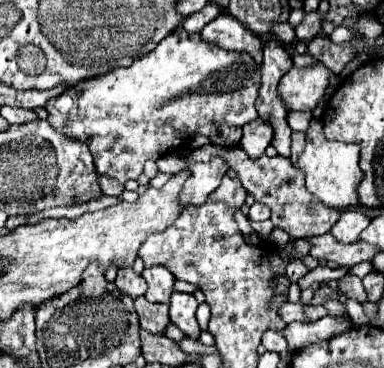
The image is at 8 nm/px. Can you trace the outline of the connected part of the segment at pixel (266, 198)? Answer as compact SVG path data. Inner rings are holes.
M209 144L203 148L197 148L191 152L191 156L187 158L189 162L207 162L213 156L223 158L231 170L235 170L237 178L241 180L243 188L261 204L271 208L271 222L285 230L291 238L305 238L305 236L319 236L319 234L327 234L333 226L333 222L337 222L337 218L341 216L339 210L333 210L329 206L325 206L321 200L317 200L313 194L309 194L309 190L305 188L305 180L299 168L295 168L291 164L291 160L275 156L261 156L259 160L251 160L247 158L247 154L241 148L223 148L219 144Z

